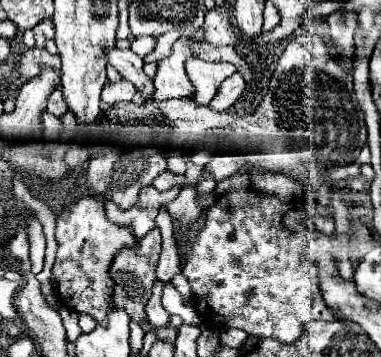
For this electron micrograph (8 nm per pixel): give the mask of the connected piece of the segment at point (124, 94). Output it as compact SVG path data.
M124 78L118 80L118 82L106 84L104 90L102 90L102 108L110 108L116 102L132 102L134 94L136 94L134 84L124 80Z

